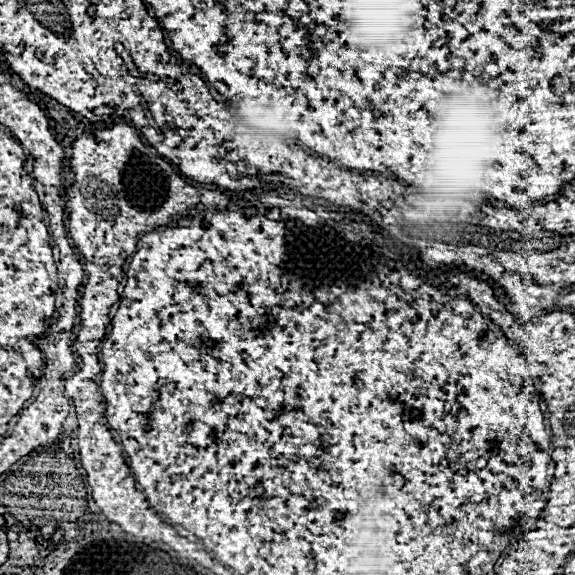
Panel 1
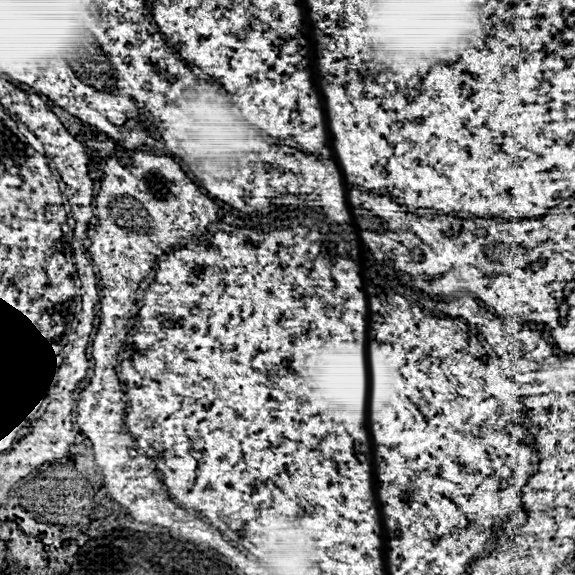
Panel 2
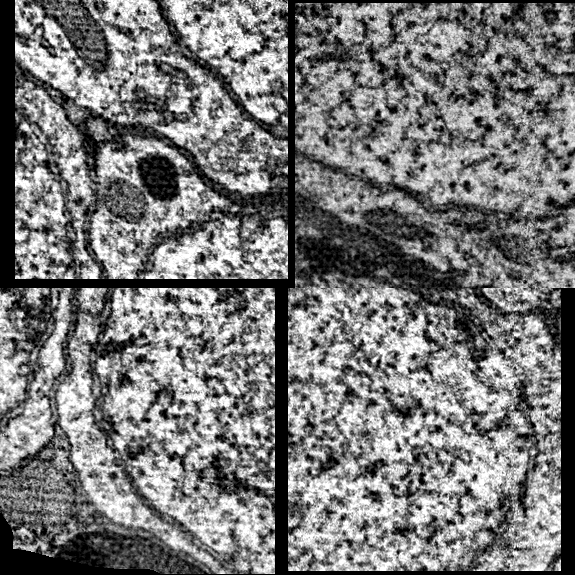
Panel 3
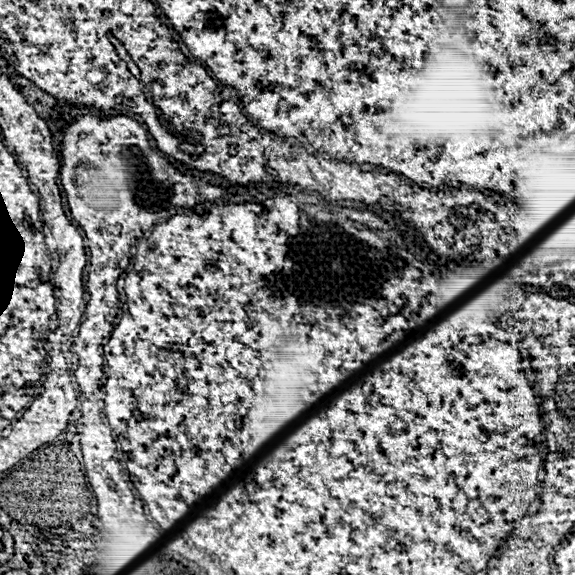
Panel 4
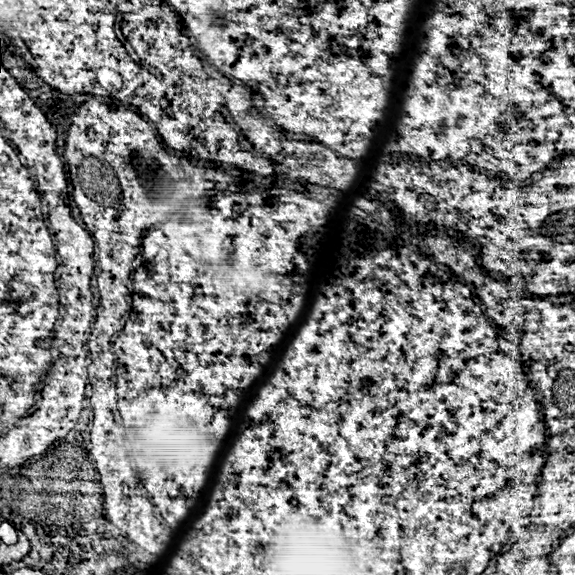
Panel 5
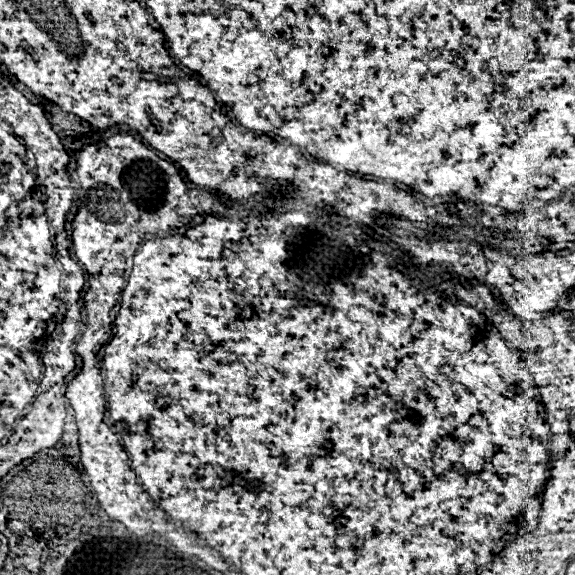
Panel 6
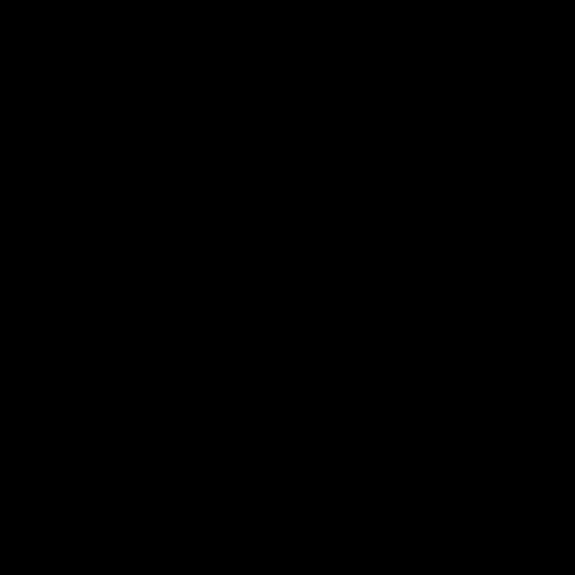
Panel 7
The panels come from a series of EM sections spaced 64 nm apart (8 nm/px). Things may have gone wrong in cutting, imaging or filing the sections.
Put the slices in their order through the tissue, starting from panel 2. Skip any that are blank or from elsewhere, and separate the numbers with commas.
2, 3, 6, 1, 4, 5

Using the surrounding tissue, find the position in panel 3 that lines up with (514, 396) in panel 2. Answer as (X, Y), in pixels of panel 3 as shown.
(512, 389)

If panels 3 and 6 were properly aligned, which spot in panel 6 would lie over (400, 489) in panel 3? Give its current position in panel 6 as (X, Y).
(414, 494)

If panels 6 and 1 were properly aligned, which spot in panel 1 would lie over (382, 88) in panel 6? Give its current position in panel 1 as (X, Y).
(382, 88)

